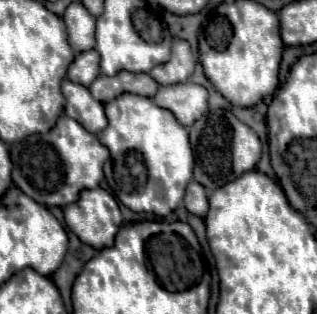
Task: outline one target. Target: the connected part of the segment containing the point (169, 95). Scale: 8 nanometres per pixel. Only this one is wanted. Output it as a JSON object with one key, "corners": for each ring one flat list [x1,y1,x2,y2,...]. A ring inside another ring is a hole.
{"corners":[[178,83,170,87,160,87,152,99,158,107,174,113,180,125,190,127,208,111,208,91,196,83]]}

